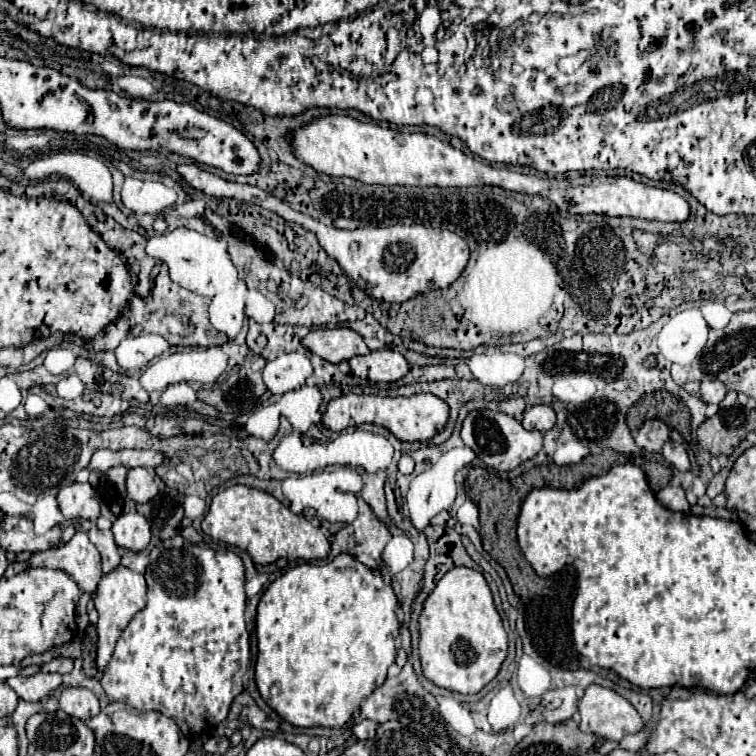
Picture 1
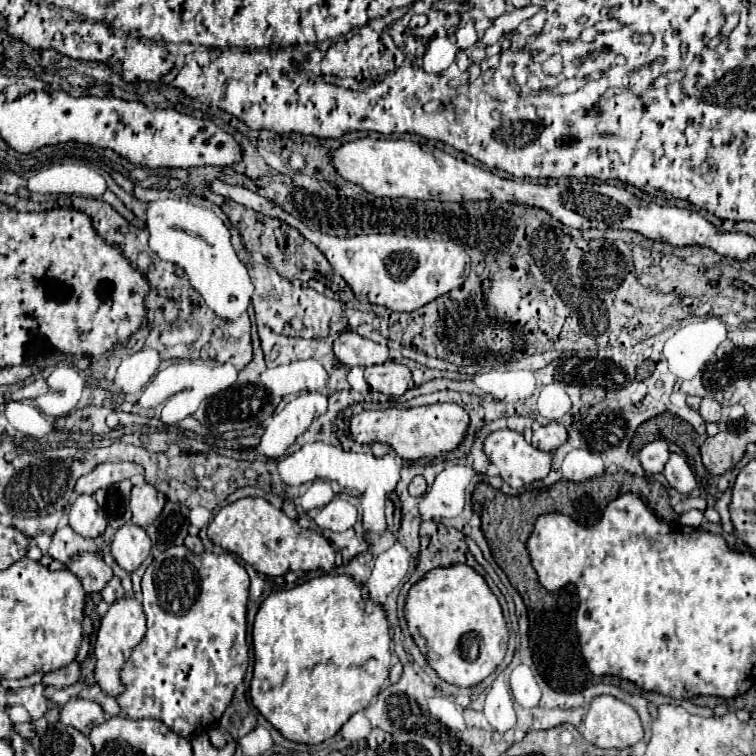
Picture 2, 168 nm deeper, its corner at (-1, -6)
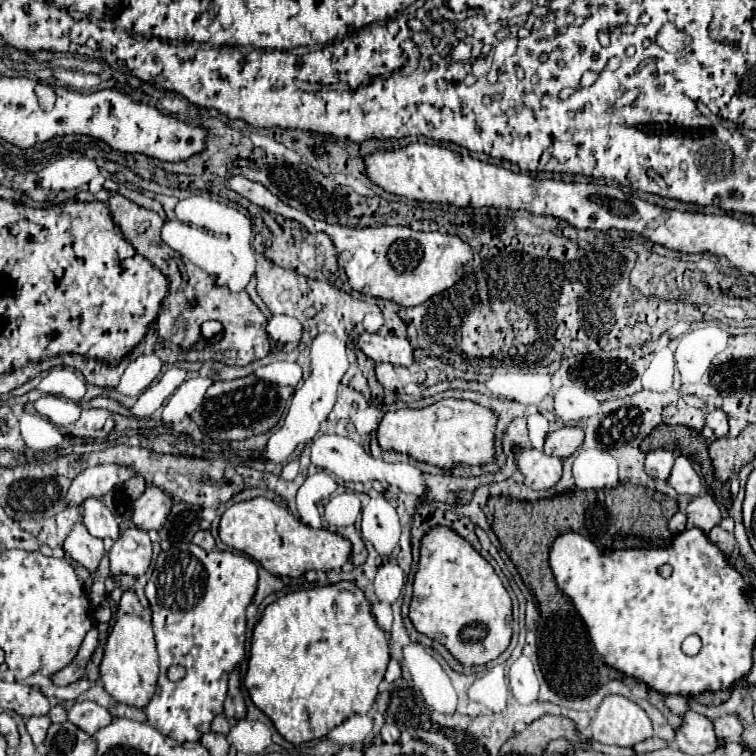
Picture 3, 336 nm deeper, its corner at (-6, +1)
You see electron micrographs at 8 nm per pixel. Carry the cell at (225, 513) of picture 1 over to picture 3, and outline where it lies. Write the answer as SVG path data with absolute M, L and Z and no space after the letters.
M253 498L229 506L219 522L219 538L257 560L275 576L301 576L307 570L339 570L351 556L351 542L325 528L311 528L297 520L287 508L281 508L269 498Z

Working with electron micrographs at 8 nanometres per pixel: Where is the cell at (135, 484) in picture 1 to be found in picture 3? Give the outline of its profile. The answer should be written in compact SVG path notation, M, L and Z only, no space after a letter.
M147 486L145 492L135 500L133 522L141 530L157 530L165 524L171 508L171 498L157 486Z

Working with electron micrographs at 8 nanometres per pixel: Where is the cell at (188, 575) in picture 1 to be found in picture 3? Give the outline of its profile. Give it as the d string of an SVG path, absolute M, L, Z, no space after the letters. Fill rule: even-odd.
M173 544L167 552L161 552L155 562L155 570L145 586L145 596L151 604L153 630L159 652L159 678L149 704L143 708L147 722L161 734L175 738L177 742L197 742L209 732L211 720L223 712L227 696L229 674L245 660L245 608L251 604L257 590L257 566L255 562L237 552L203 550L195 544ZM181 664L187 676L179 682L167 678L167 668Z

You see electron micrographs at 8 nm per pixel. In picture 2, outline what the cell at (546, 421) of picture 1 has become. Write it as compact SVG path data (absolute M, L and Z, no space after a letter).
M548 423L548 425L540 425L534 429L532 435L532 445L540 451L552 453L556 451L560 445L564 445L568 439L568 431L564 429L564 425L560 423Z

